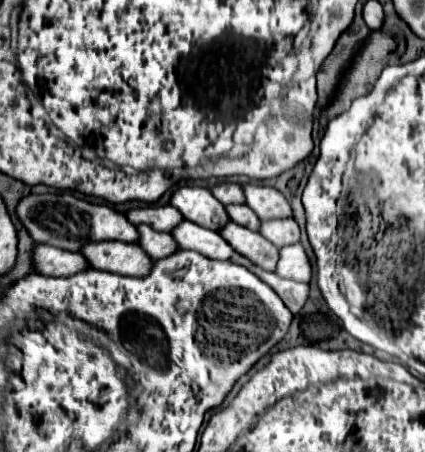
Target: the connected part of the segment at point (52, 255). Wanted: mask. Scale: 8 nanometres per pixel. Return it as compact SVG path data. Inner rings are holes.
M36 244L32 250L32 266L46 276L72 276L88 268L80 252L66 252L50 244Z

